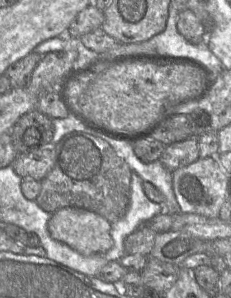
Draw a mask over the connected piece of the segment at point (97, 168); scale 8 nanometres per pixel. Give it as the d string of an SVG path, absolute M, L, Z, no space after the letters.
M73 131L63 136L55 145L54 167L41 180L41 190L35 201L49 213L65 207L78 207L97 213L110 223L114 223L123 218L127 212L131 177L132 170L129 165L116 154L107 141L85 132Z

